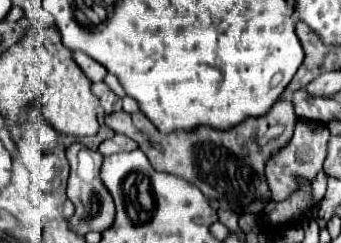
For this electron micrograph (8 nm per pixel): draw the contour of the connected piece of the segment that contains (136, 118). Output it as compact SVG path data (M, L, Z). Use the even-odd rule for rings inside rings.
M278 101L268 111L268 117L244 121L244 125L236 125L236 129L230 129L228 133L212 133L212 129L204 129L204 133L160 133L140 111L132 115L124 111L106 115L106 125L114 133L122 133L136 141L156 171L184 177L208 199L216 199L224 207L230 205L246 209L258 199L270 199L264 167L276 151L290 143L296 115L292 113L292 105L288 105L288 101Z

